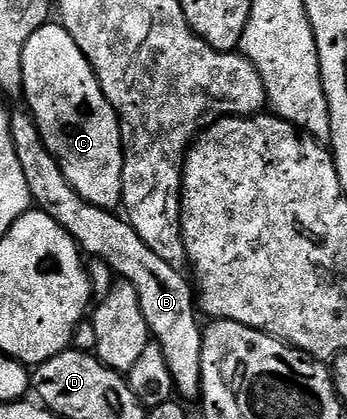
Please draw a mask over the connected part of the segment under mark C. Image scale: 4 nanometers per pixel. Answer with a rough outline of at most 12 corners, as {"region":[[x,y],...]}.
{"region":[[74,37],[26,41],[27,110],[66,181],[119,208],[120,118]]}

